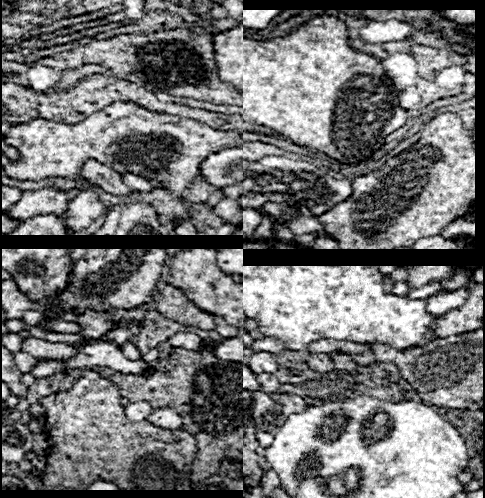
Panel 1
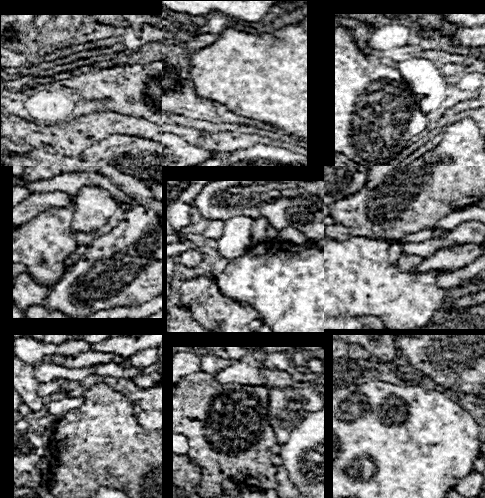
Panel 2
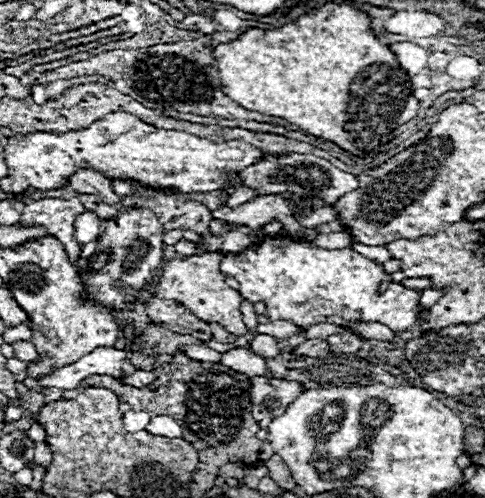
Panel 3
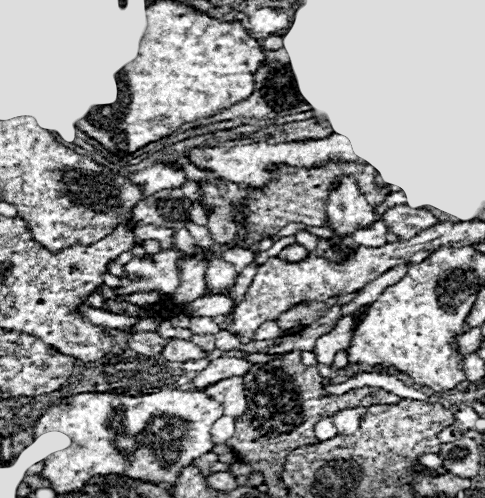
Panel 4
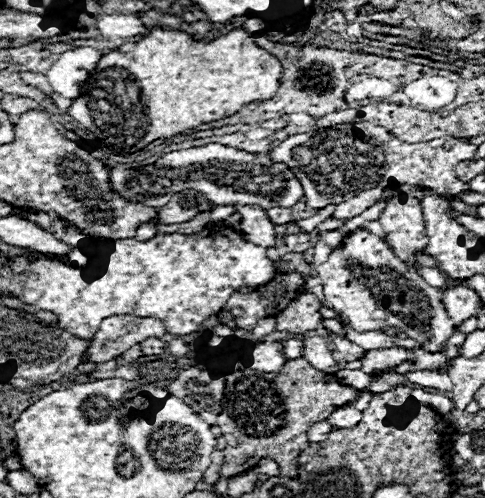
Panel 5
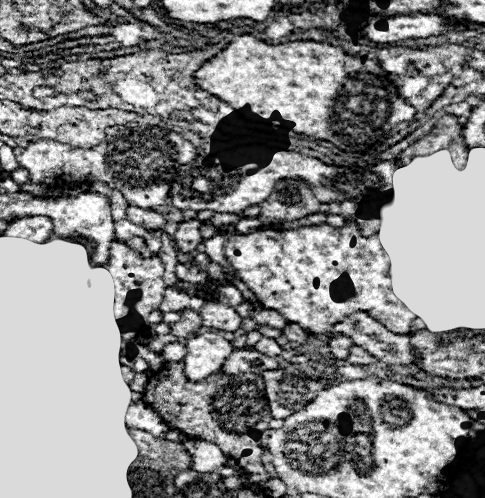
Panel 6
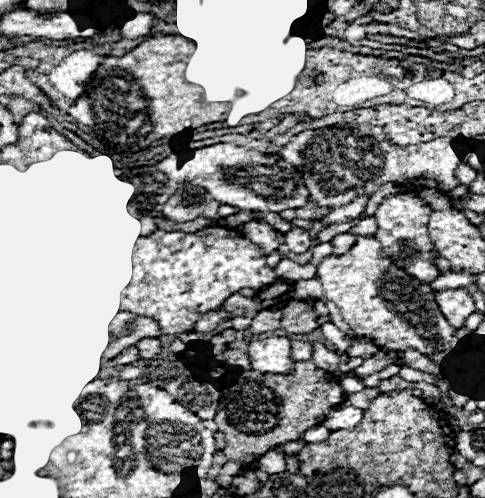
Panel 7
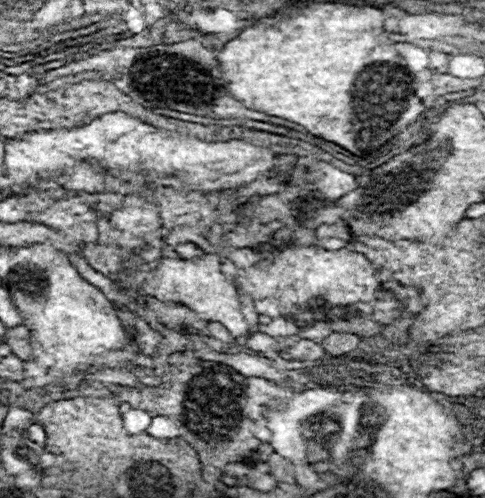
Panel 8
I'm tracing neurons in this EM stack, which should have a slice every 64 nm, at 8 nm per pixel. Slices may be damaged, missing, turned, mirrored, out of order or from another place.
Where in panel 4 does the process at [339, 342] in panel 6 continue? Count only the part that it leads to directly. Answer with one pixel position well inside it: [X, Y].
[179, 350]

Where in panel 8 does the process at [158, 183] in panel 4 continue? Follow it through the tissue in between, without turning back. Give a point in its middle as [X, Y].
[309, 174]

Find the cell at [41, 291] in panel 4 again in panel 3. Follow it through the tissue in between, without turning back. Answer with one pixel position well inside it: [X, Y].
[453, 258]

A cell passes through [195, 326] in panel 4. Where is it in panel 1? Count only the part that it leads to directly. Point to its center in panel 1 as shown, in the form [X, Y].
[272, 345]

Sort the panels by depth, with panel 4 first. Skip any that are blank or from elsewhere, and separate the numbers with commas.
4, 8, 3, 1, 2, 5, 7, 6

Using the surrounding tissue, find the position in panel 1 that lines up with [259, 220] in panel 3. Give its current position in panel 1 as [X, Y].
[249, 229]

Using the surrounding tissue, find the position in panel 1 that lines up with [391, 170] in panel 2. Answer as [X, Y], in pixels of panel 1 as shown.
[380, 182]

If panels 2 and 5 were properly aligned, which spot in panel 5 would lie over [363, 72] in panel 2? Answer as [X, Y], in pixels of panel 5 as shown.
[132, 59]

